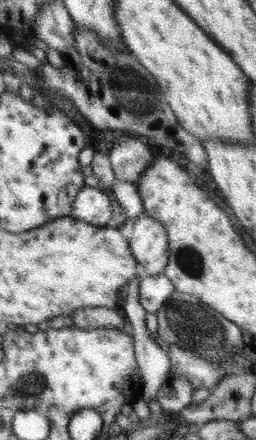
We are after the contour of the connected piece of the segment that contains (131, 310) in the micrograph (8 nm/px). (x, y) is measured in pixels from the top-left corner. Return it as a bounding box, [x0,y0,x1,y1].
[120,276,170,403]

